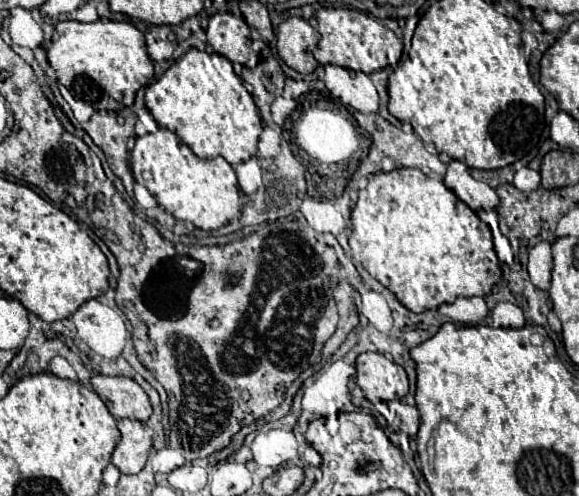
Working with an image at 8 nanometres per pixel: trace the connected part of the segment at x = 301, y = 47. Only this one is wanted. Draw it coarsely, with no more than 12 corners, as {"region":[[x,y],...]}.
{"region":[[301,17],[279,25],[277,51],[299,73],[311,73],[319,33]]}

